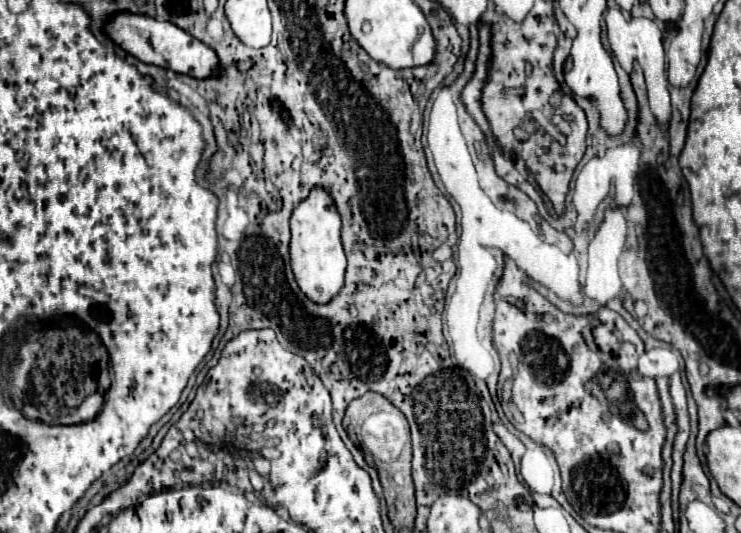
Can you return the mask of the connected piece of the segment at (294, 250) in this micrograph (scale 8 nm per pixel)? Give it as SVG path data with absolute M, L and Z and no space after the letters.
M316 186L310 190L310 196L304 198L292 212L290 218L290 264L296 276L300 290L314 302L330 302L340 288L344 286L346 256L340 240L340 214L328 194L328 190Z

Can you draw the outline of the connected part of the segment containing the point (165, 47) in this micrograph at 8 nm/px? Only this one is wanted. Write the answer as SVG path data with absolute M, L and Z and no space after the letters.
M118 12L106 20L102 30L110 40L114 40L122 50L132 54L140 62L154 64L154 66L172 70L176 74L186 74L194 78L208 78L218 74L218 56L214 56L214 52L206 44L202 44L200 40L194 40L190 34L182 32L178 26L170 22L160 22L146 14Z

